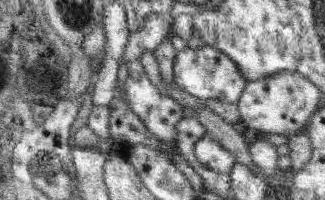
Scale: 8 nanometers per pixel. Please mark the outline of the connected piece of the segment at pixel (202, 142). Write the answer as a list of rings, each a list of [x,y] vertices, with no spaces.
[[[207,133],[195,143],[193,155],[207,170],[217,174],[227,175],[235,166],[233,155]]]

